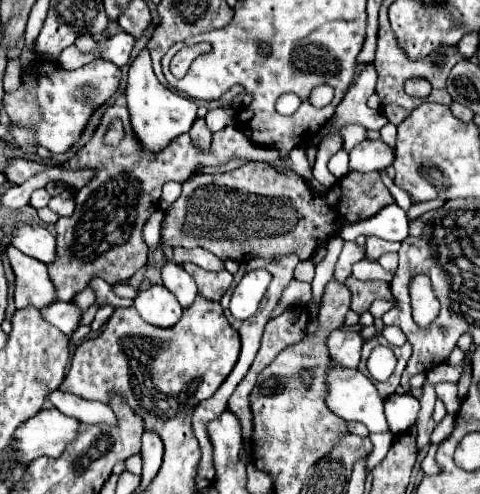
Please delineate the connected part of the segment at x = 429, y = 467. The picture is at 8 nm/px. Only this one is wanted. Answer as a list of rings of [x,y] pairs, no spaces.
[[[431,445],[425,459],[423,459],[423,473],[425,475],[435,475],[441,471],[441,467],[435,463],[435,451],[437,451],[437,445]]]

